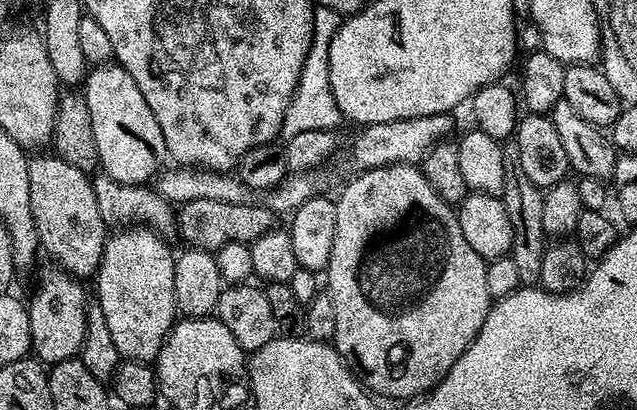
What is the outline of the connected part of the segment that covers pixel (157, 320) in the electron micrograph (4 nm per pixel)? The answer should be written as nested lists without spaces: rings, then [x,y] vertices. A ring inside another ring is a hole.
[[[120,228],[104,245],[100,269],[94,275],[95,297],[121,359],[155,363],[162,344],[178,318],[174,300],[176,254],[165,239],[149,228]]]

